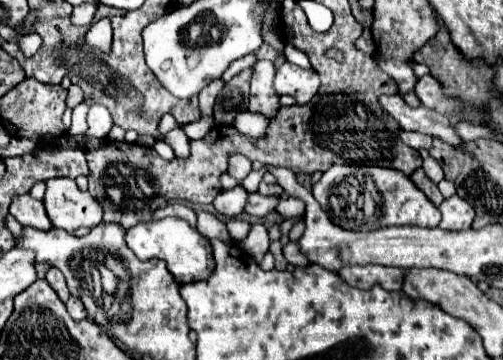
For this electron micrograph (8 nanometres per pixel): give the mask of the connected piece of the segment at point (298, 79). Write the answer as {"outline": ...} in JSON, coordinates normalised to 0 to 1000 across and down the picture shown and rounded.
{"outline":[[[563,175],[551,192],[543,242],[555,264],[579,264],[594,292],[606,292],[634,247],[634,208],[626,197],[598,192],[583,175]]]}

